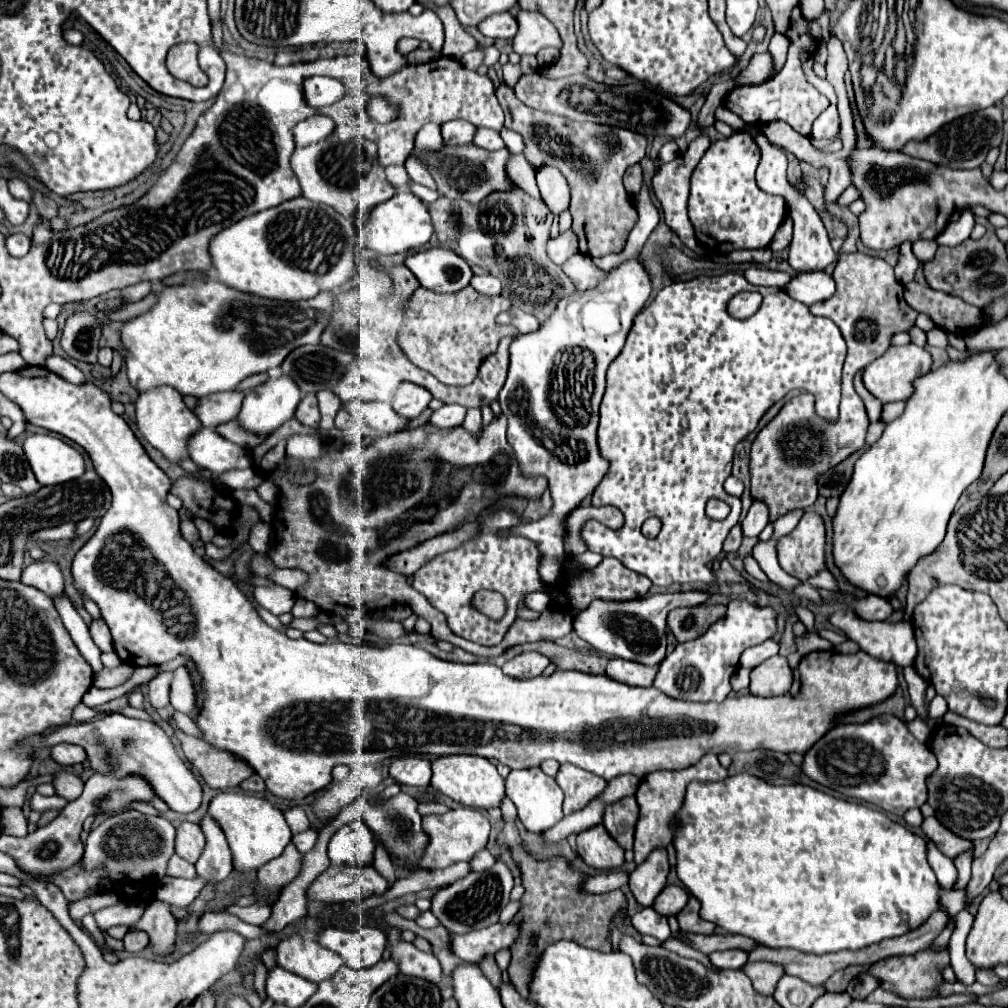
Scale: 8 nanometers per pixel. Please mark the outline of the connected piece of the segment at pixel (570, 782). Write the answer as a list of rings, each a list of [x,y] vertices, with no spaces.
[[[562,764],[556,776],[556,782],[564,792],[564,814],[578,812],[594,796],[598,796],[606,786],[604,778],[588,770],[582,770],[574,764]]]

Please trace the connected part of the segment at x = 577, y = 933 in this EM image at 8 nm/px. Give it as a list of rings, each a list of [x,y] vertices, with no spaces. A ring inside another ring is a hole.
[[[508,796],[500,802],[500,810],[504,820],[504,830],[500,832],[498,842],[514,848],[514,860],[522,870],[522,886],[526,888],[522,896],[522,910],[514,916],[522,934],[518,942],[512,946],[512,960],[508,966],[508,974],[516,992],[520,992],[522,998],[526,998],[534,964],[548,944],[558,940],[572,940],[580,946],[590,946],[602,952],[610,952],[612,950],[612,940],[608,936],[610,922],[616,914],[622,912],[622,908],[626,906],[626,898],[620,890],[606,892],[606,894],[582,894],[578,886],[584,882],[586,876],[572,870],[568,862],[562,858],[536,862],[520,848],[520,836],[516,830],[516,806],[512,804],[512,800],[508,800]]]

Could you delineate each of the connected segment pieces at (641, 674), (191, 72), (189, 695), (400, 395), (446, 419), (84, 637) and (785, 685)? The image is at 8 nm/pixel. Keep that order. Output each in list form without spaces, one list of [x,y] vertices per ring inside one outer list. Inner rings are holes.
[[[610,658],[606,664],[606,674],[612,680],[624,682],[628,686],[652,686],[656,670],[658,666],[642,666],[620,658]]]
[[[178,44],[168,52],[168,70],[174,78],[192,86],[206,86],[208,76],[198,66],[198,44]]]
[[[180,666],[178,670],[174,670],[174,678],[172,678],[172,688],[170,688],[170,704],[184,712],[190,714],[194,708],[194,690],[192,690],[192,680],[188,676],[188,670],[184,666]]]
[[[404,382],[404,384],[400,384],[400,388],[392,400],[392,408],[404,418],[416,418],[422,410],[428,408],[430,400],[432,400],[432,396],[428,390],[420,388],[418,384]]]
[[[444,404],[442,408],[434,410],[430,416],[430,422],[440,428],[456,428],[464,422],[466,408],[460,404]]]
[[[66,596],[56,598],[56,600],[54,600],[54,604],[56,604],[56,610],[60,612],[60,618],[62,618],[62,622],[64,622],[66,630],[70,632],[70,636],[72,636],[74,644],[78,646],[78,650],[82,652],[82,656],[84,656],[84,658],[88,660],[88,664],[92,666],[94,674],[96,674],[96,672],[100,672],[100,668],[102,668],[100,654],[102,654],[102,652],[100,652],[100,650],[96,648],[96,644],[92,642],[86,622],[80,618],[80,614],[74,610],[72,602],[70,602]]]
[[[772,656],[750,672],[750,692],[756,696],[786,694],[792,686],[792,670],[782,656]]]

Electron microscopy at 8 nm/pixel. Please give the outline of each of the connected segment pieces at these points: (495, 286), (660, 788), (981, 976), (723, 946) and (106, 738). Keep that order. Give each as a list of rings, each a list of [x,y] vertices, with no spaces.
[[[490,274],[472,276],[470,286],[472,286],[474,290],[478,290],[480,294],[486,294],[486,296],[496,296],[496,294],[500,294],[500,280],[498,280],[496,276],[490,276]]]
[[[706,754],[694,766],[684,768],[684,770],[656,770],[656,772],[650,772],[648,776],[644,776],[636,794],[634,794],[634,798],[640,806],[640,814],[638,814],[638,822],[636,822],[636,834],[634,834],[634,862],[642,864],[652,850],[666,848],[672,842],[674,828],[670,824],[672,824],[672,818],[676,816],[676,812],[680,810],[686,786],[692,780],[698,780],[698,782],[712,782],[714,780],[714,782],[718,782],[718,780],[724,780],[726,776],[728,776],[728,772],[726,772],[726,768],[720,766],[716,754]]]
[[[981,969],[976,971],[976,981],[984,986],[995,986],[1000,982],[993,970]]]
[[[684,934],[688,942],[692,942],[690,946],[704,952],[704,954],[712,954],[716,950],[744,950],[744,952],[752,952],[752,948],[756,948],[756,942],[750,940],[750,938],[744,938],[744,936],[734,936],[734,934],[728,934],[728,936],[716,936],[716,934],[710,934],[710,936],[702,936],[702,934]]]
[[[111,713],[98,720],[72,724],[72,726],[60,726],[48,736],[32,736],[28,742],[32,742],[32,750],[54,746],[60,742],[78,744],[86,750],[88,762],[94,772],[100,774],[112,774],[116,778],[124,776],[140,776],[148,780],[150,788],[154,788],[156,796],[162,798],[170,810],[180,814],[196,812],[202,804],[202,786],[198,778],[186,768],[186,764],[178,758],[170,738],[164,734],[164,730],[146,720],[134,720],[122,716],[119,713]]]

